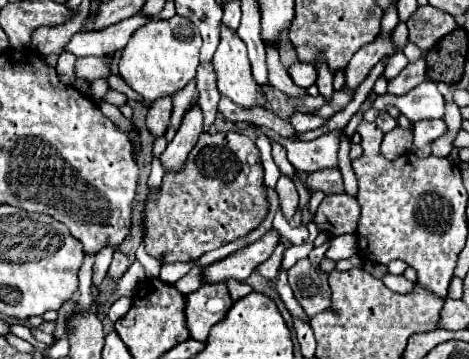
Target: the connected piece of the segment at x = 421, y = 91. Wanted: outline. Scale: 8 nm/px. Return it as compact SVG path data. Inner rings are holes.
M426 79L416 85L406 95L378 95L374 101L376 109L390 109L396 107L402 115L406 115L412 123L420 119L442 119L444 117L444 97L436 89L436 83Z

